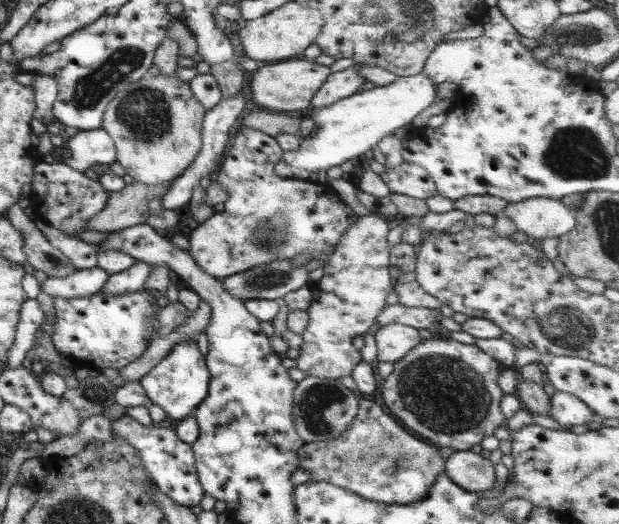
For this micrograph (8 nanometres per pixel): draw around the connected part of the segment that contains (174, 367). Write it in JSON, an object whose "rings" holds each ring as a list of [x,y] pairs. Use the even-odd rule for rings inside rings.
{"rings":[[[185,338],[185,340],[179,340],[179,344],[175,344],[167,356],[151,367],[151,370],[138,382],[148,397],[148,403],[155,403],[165,412],[166,417],[179,422],[193,415],[199,402],[207,396],[209,372],[194,339]]]}

